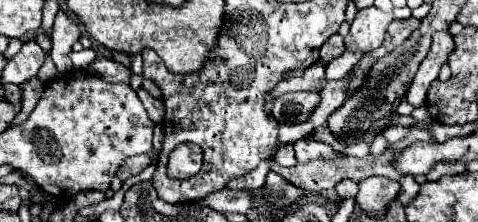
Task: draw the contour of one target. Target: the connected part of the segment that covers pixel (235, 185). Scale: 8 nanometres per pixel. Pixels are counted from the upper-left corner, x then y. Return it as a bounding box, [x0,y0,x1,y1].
[228,158,272,192]

